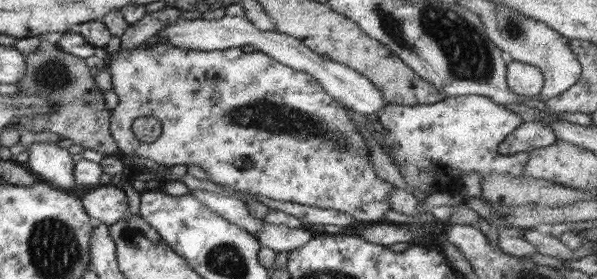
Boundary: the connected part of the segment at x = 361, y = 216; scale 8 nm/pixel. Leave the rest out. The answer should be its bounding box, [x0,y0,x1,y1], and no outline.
[108,43,396,223]

